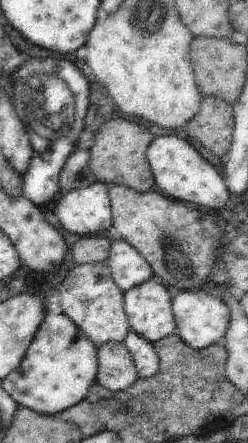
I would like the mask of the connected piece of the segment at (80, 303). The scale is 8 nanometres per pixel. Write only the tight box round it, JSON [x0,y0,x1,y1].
[60,263,130,348]

